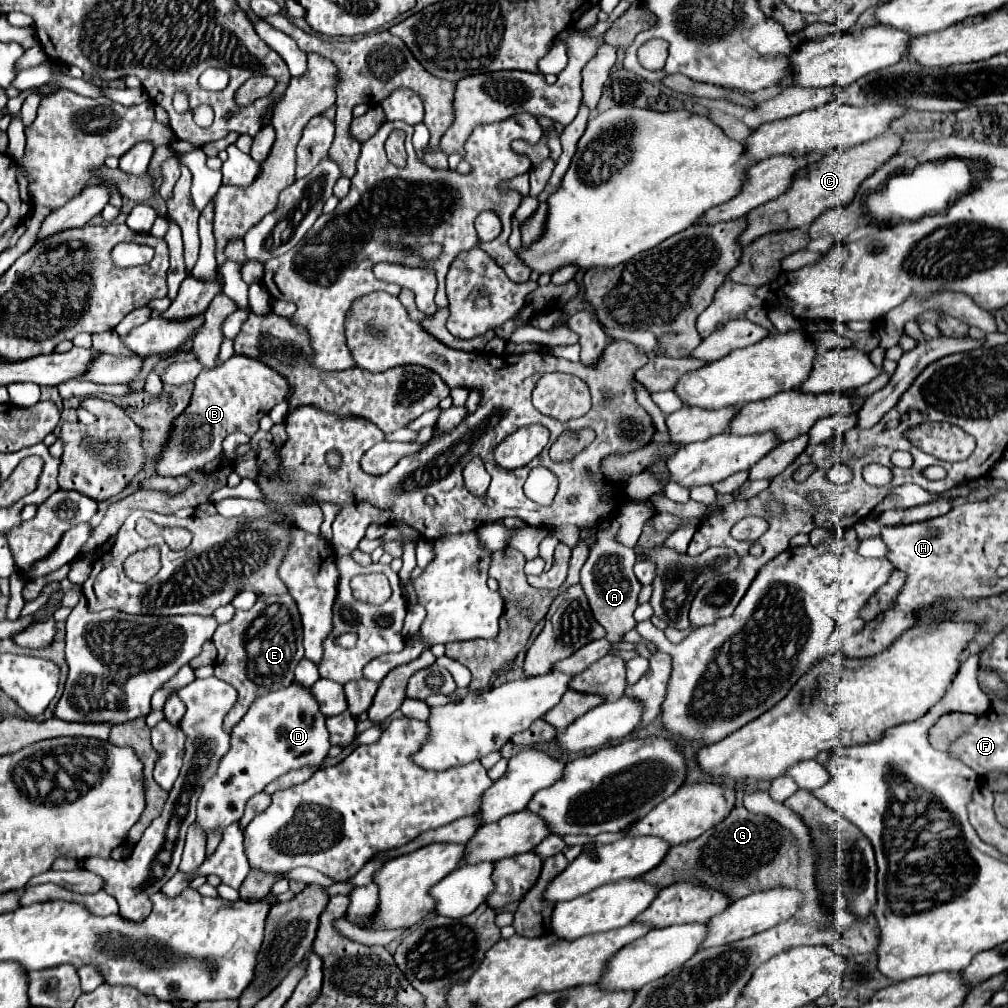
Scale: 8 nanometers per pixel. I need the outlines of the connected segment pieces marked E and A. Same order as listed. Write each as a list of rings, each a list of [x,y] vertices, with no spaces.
[[[289,593],[259,595],[249,611],[237,611],[229,623],[219,625],[213,643],[219,651],[215,677],[223,679],[237,691],[237,703],[223,721],[225,731],[231,731],[257,697],[293,683],[293,671],[303,659],[303,627],[297,603],[293,603]]]
[[[617,519],[613,521],[605,521],[599,531],[597,531],[597,545],[591,549],[587,563],[581,569],[581,587],[589,599],[589,607],[595,615],[595,619],[603,625],[603,629],[607,631],[605,639],[613,645],[621,643],[621,637],[635,629],[637,621],[633,617],[633,611],[637,609],[637,597],[641,591],[641,583],[637,581],[635,573],[633,573],[633,565],[635,565],[635,551],[629,547],[623,547],[615,541],[615,533],[619,529]]]

